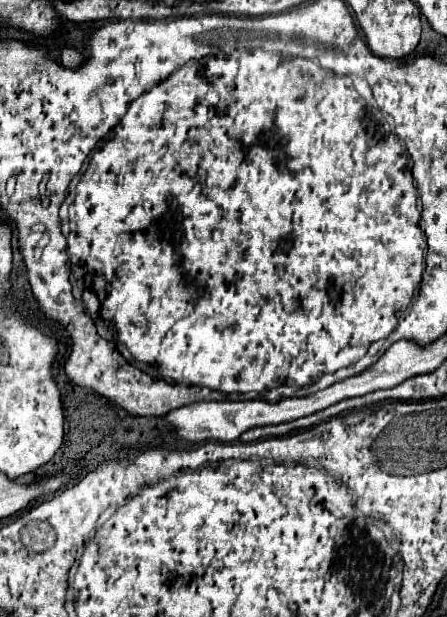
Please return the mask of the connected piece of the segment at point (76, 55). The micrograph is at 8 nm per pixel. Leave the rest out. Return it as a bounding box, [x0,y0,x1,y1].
[61,46,83,68]

